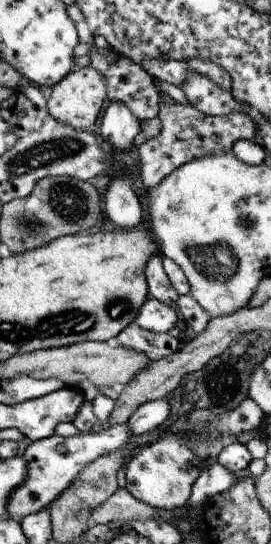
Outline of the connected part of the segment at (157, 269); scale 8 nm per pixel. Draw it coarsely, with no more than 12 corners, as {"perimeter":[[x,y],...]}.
{"perimeter":[[154,254],[146,264],[149,296],[173,308],[179,294]]}

